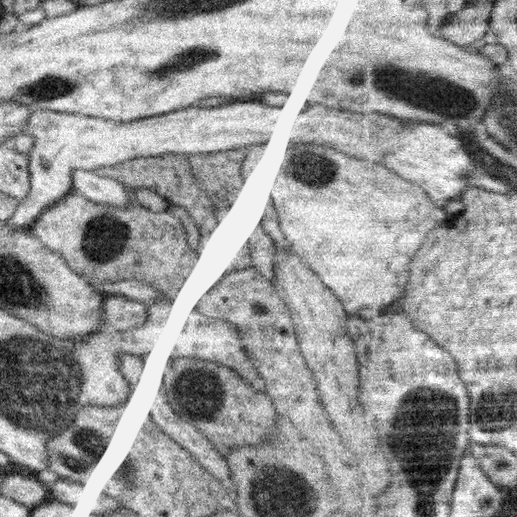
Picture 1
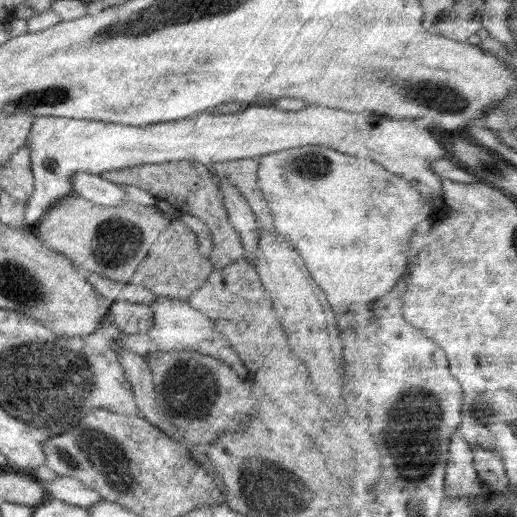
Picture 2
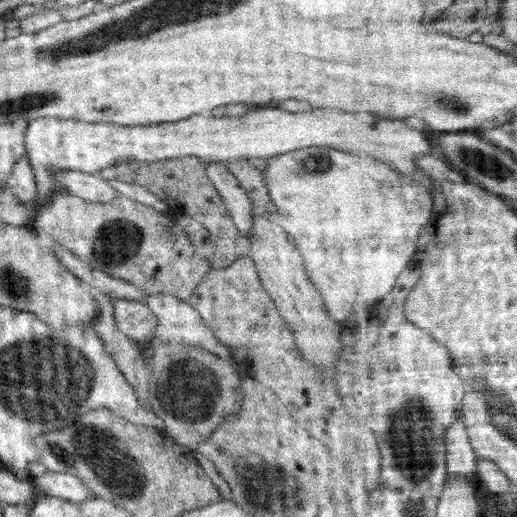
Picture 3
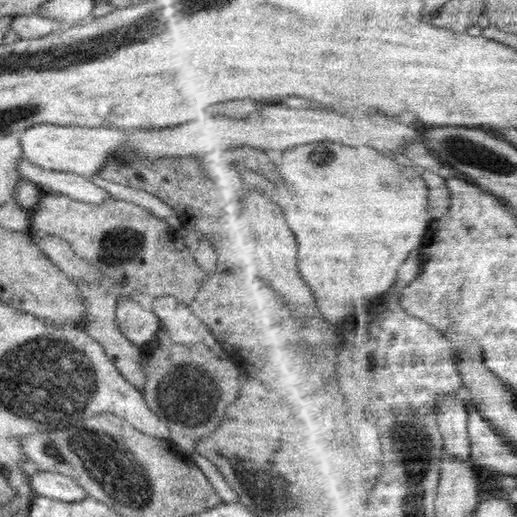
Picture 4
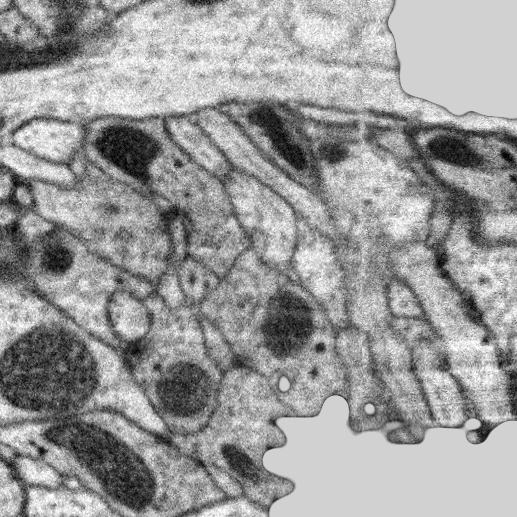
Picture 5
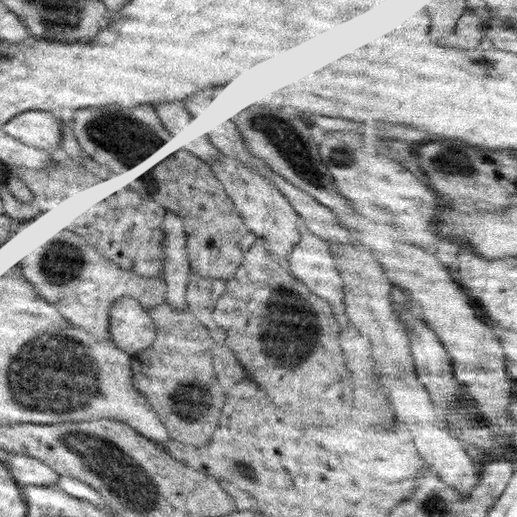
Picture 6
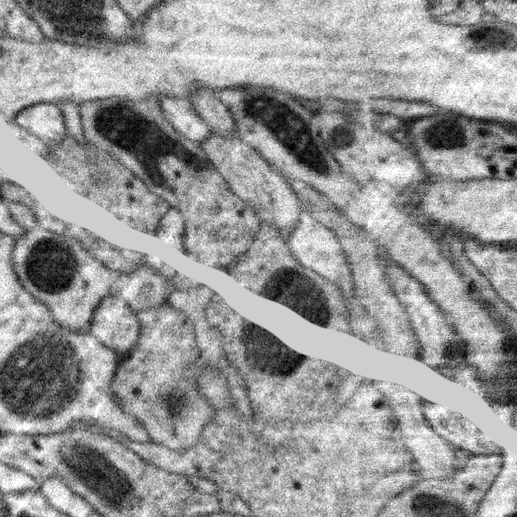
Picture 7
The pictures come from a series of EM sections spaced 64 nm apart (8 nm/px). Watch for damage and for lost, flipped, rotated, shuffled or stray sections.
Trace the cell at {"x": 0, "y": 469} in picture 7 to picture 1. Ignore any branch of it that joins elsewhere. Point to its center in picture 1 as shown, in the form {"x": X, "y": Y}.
{"x": 67, "y": 491}

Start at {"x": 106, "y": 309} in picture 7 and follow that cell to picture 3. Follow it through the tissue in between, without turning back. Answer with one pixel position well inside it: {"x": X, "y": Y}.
{"x": 134, "y": 318}

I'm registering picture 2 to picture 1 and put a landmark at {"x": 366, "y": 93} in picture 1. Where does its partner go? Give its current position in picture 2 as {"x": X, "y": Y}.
{"x": 359, "y": 90}

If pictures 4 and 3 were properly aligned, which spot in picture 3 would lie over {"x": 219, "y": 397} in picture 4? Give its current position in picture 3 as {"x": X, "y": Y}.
{"x": 217, "y": 392}

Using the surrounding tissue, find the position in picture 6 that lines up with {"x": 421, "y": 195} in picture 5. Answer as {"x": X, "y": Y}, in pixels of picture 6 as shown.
{"x": 429, "y": 208}

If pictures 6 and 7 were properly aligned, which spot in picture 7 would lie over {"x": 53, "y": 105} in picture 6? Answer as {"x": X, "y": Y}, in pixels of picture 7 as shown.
{"x": 66, "y": 100}

